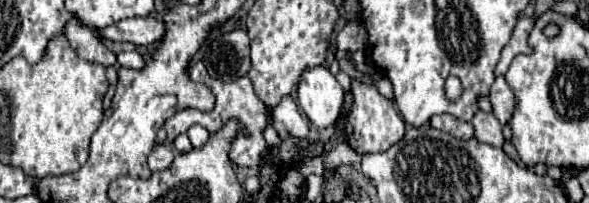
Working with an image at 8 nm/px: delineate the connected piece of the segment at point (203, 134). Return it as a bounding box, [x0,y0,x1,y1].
[187,126,207,148]

